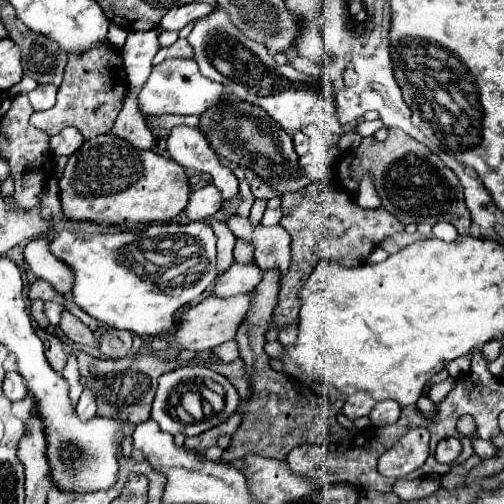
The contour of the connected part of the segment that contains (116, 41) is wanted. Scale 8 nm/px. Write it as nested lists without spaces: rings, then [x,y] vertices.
[[[110,24],[110,30],[108,30],[108,42],[112,46],[116,46],[116,50],[120,50],[126,42],[126,36],[128,36],[128,30],[118,26],[118,24]]]

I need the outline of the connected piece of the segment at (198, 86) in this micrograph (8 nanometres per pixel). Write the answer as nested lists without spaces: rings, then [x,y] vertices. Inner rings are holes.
[[[166,58],[164,62],[152,68],[148,82],[142,86],[138,94],[138,106],[144,114],[154,114],[154,116],[162,116],[162,114],[200,116],[206,110],[220,104],[220,100],[226,98],[224,94],[226,94],[224,86],[220,86],[220,82],[212,82],[210,78],[204,78],[198,70],[198,64],[192,58]]]

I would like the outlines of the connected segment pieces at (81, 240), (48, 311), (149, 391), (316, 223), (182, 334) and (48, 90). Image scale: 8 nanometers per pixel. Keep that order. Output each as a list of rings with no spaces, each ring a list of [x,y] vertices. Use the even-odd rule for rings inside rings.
[[[52,178],[48,186],[44,186],[44,194],[40,196],[40,214],[52,220],[52,254],[64,258],[68,266],[72,266],[76,282],[74,282],[74,302],[88,312],[92,318],[100,320],[106,326],[128,330],[138,336],[166,336],[174,326],[174,314],[196,300],[218,276],[216,272],[216,234],[204,222],[190,224],[152,224],[146,230],[118,230],[116,226],[102,226],[92,222],[76,222],[66,220],[60,208],[58,198],[58,182]]]
[[[46,302],[44,304],[44,314],[48,316],[48,320],[50,320],[52,326],[58,326],[60,324],[62,312],[64,312],[64,308],[60,304],[56,304],[56,302]]]
[[[78,350],[74,354],[78,356],[82,384],[92,386],[92,390],[96,390],[98,414],[112,416],[112,418],[128,418],[130,422],[146,422],[150,418],[158,378],[164,372],[176,368],[176,362],[164,362],[154,354],[136,354],[120,360],[98,360]]]
[[[314,182],[306,188],[302,188],[300,192],[294,192],[294,194],[284,194],[282,196],[282,220],[280,220],[280,226],[292,236],[292,262],[290,262],[290,270],[288,274],[282,278],[280,282],[280,300],[278,300],[278,306],[274,308],[274,316],[272,316],[272,324],[270,324],[270,330],[266,334],[266,340],[268,342],[274,342],[278,340],[278,332],[280,328],[286,324],[298,324],[298,310],[300,310],[300,290],[302,290],[302,284],[306,282],[306,278],[314,272],[314,268],[318,266],[320,260],[334,260],[336,264],[340,266],[346,266],[346,268],[352,268],[352,266],[362,266],[368,258],[368,252],[372,252],[384,238],[404,230],[404,224],[400,228],[400,220],[396,216],[392,216],[390,212],[386,212],[384,208],[378,208],[378,210],[364,210],[360,208],[354,200],[350,200],[350,196],[340,188],[340,186],[332,186],[328,182]]]
[[[254,290],[252,292],[246,292],[246,294],[230,296],[230,298],[218,298],[218,296],[204,298],[200,304],[196,304],[190,310],[182,312],[180,324],[176,328],[176,342],[180,346],[184,346],[186,350],[202,352],[202,350],[214,348],[214,346],[218,346],[222,342],[234,340],[240,324],[244,322],[244,316],[252,308],[252,296],[254,296]]]
[[[40,84],[38,88],[34,88],[28,98],[34,110],[48,110],[56,104],[56,86],[54,84]]]

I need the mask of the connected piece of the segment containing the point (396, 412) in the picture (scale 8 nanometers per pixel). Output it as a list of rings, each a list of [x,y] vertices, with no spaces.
[[[384,400],[384,402],[378,402],[372,412],[370,412],[370,422],[372,426],[390,426],[394,424],[398,418],[400,418],[400,404],[394,402],[394,400]]]

